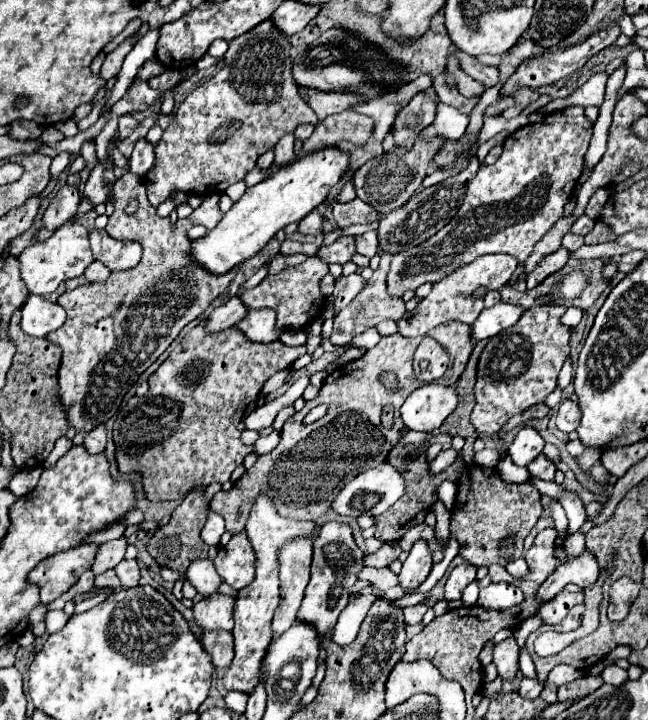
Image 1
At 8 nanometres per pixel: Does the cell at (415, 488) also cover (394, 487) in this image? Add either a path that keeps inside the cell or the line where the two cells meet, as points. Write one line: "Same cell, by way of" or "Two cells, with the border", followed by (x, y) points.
Two cells, with the border (375, 518), (378, 515), (385, 513), (405, 493), (405, 479), (403, 473), (400, 473), (400, 470), (397, 470), (396, 466), (393, 466), (388, 458)

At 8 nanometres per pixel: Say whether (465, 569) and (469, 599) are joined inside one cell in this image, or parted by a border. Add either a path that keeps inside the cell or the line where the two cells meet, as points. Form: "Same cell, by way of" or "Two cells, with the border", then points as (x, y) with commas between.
Two cells, with the border (461, 599), (464, 589), (466, 589), (466, 587), (470, 583), (473, 583), (476, 580)

